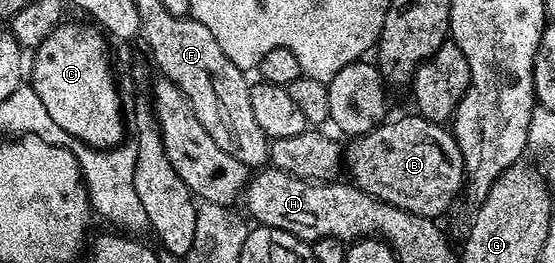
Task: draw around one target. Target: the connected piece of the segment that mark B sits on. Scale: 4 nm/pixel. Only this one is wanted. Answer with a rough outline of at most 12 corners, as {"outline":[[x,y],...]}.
{"outline":[[417,112],[357,135],[349,181],[441,219],[466,166],[443,123]]}

